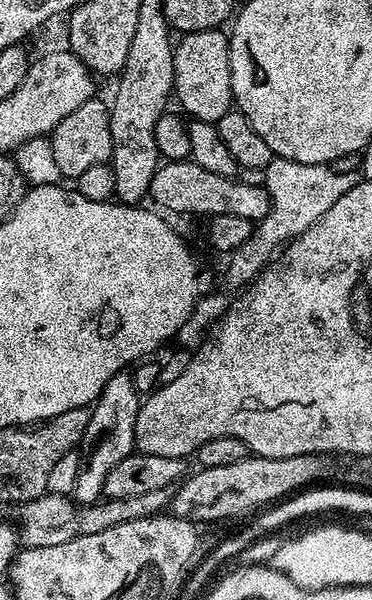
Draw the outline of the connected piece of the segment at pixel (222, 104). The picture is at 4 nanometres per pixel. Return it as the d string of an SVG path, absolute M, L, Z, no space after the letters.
M221 29L190 31L182 34L176 40L173 55L172 94L176 101L178 99L181 102L180 110L186 116L202 119L205 123L217 123L234 106L228 34Z

